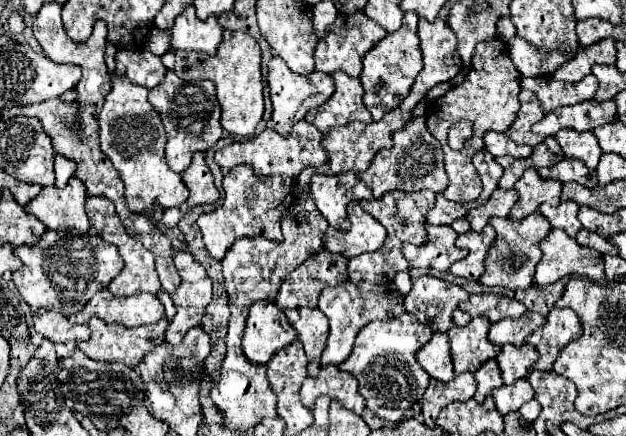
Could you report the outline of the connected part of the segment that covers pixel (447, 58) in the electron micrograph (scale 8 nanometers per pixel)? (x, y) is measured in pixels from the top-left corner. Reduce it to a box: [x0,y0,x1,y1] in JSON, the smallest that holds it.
[401,18,463,120]

